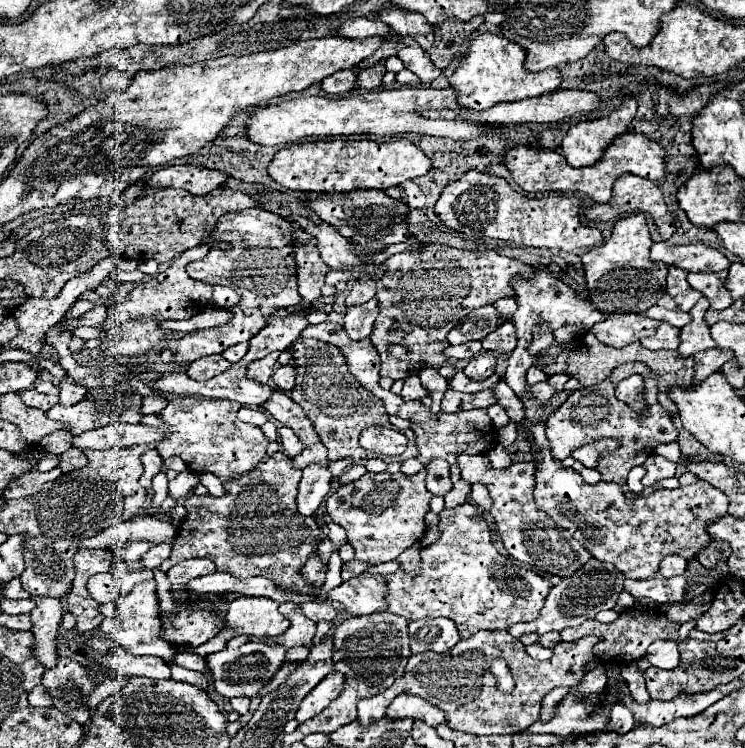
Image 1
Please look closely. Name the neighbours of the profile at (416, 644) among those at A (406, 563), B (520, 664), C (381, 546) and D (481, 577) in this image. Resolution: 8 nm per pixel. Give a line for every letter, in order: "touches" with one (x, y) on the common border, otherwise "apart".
A: apart
B: touches (437, 651)
C: apart
D: touches (440, 616)

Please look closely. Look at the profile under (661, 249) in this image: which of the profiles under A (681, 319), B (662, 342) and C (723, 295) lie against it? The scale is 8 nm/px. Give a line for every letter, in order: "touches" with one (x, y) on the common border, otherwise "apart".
A: apart
B: apart
C: touches (707, 271)

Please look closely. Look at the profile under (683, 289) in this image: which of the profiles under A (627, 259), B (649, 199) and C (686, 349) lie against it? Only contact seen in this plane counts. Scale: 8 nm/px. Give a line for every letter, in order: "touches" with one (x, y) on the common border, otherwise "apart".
A: touches (666, 279)
B: apart
C: touches (694, 304)

